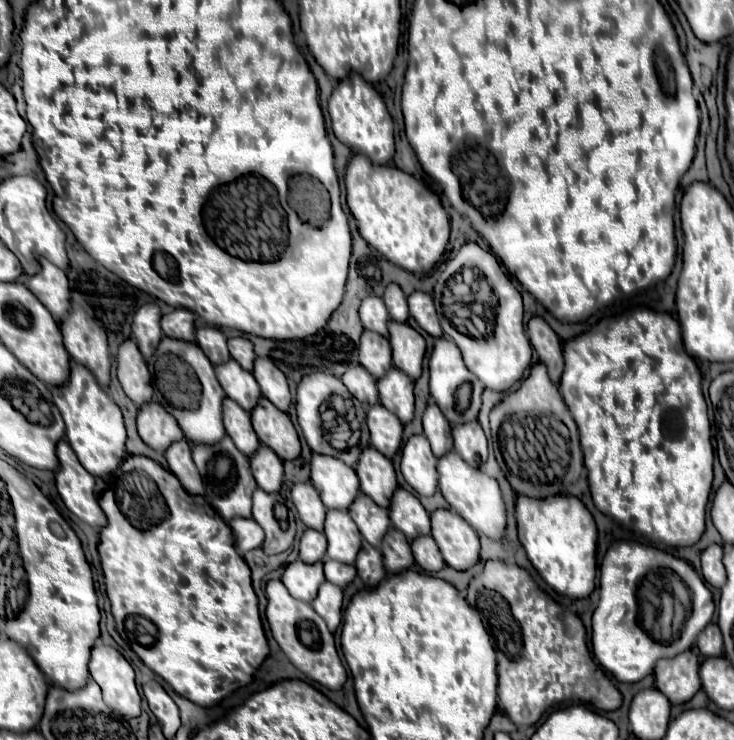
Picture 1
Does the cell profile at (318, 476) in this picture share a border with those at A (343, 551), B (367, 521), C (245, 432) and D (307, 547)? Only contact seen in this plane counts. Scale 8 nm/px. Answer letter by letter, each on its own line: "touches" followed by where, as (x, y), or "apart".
A: touches (337, 510)
B: touches (354, 501)
C: apart
D: apart

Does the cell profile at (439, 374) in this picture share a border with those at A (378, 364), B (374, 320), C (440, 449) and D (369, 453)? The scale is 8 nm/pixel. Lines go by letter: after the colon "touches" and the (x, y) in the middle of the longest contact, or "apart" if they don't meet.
A: apart
B: apart
C: touches (442, 413)
D: apart

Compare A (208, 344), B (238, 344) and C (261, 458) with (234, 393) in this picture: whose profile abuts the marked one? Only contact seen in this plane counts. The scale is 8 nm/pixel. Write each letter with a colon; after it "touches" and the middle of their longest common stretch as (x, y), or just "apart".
A: touches (223, 363)
B: touches (241, 366)
C: apart

